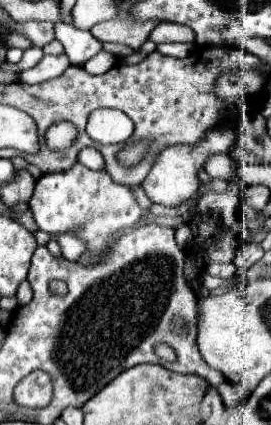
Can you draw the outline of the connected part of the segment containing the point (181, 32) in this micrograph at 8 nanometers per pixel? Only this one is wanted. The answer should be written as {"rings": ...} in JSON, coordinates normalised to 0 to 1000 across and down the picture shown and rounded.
{"rings":[[[638,52],[579,56],[565,66],[565,75],[550,80],[550,94],[572,99],[572,104],[594,104],[594,99],[690,99],[690,104],[720,104],[712,71],[697,71],[690,61],[668,61],[668,56],[638,56]]]}

